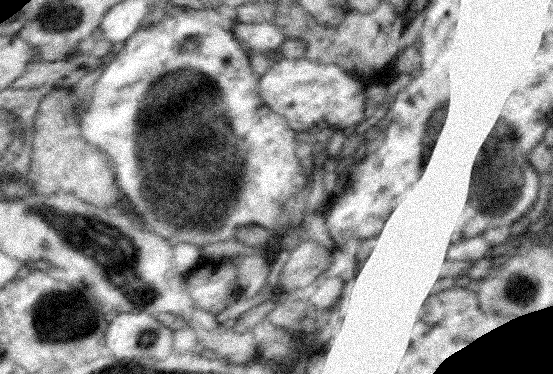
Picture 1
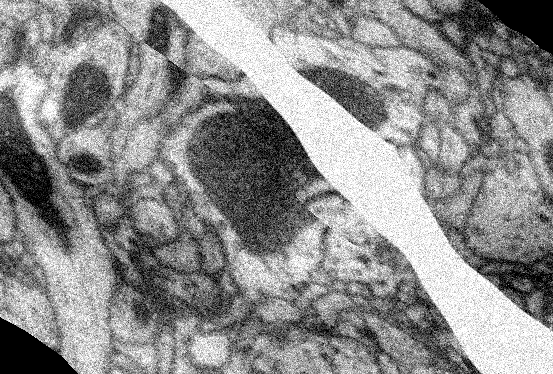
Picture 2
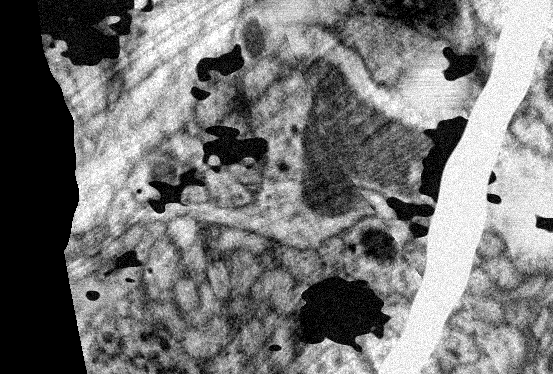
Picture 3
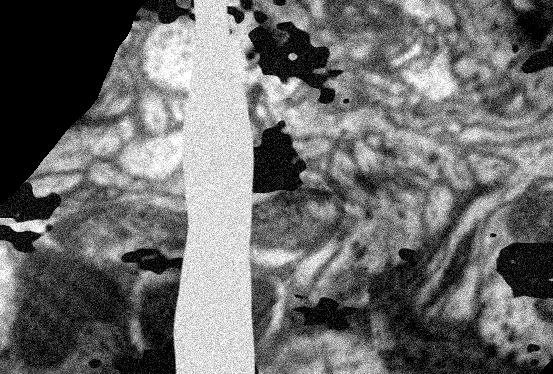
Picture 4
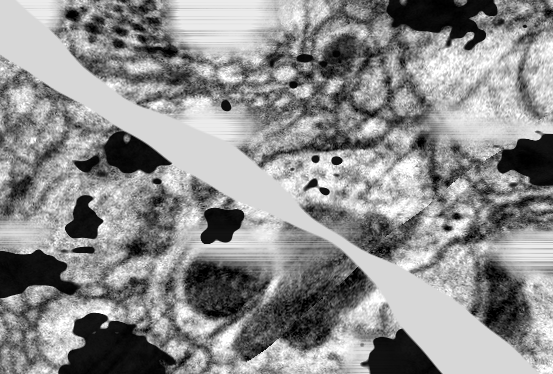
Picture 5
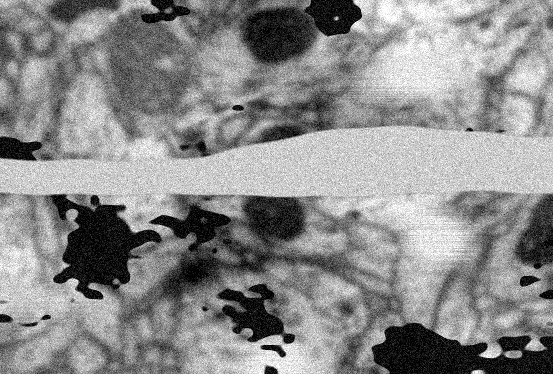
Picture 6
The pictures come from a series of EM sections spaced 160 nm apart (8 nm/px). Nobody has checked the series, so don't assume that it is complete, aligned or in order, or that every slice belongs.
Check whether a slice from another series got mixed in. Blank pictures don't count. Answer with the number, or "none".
4

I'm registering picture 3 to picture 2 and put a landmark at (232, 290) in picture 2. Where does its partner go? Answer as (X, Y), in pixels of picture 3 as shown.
(252, 202)

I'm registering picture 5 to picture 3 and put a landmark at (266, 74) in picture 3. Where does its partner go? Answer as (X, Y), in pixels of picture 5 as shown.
(430, 182)

